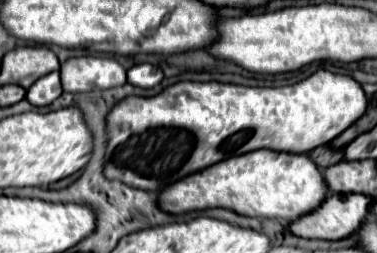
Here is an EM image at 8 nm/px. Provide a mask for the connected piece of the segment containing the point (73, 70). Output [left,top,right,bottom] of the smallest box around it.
[61,56,125,92]

